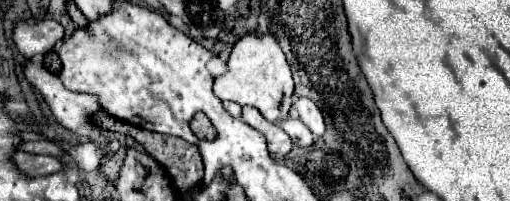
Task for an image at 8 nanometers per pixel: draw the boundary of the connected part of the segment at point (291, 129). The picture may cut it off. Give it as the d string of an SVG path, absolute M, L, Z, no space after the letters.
M285 119L281 123L281 129L293 139L293 143L297 143L301 147L311 147L315 143L313 133L299 119Z

